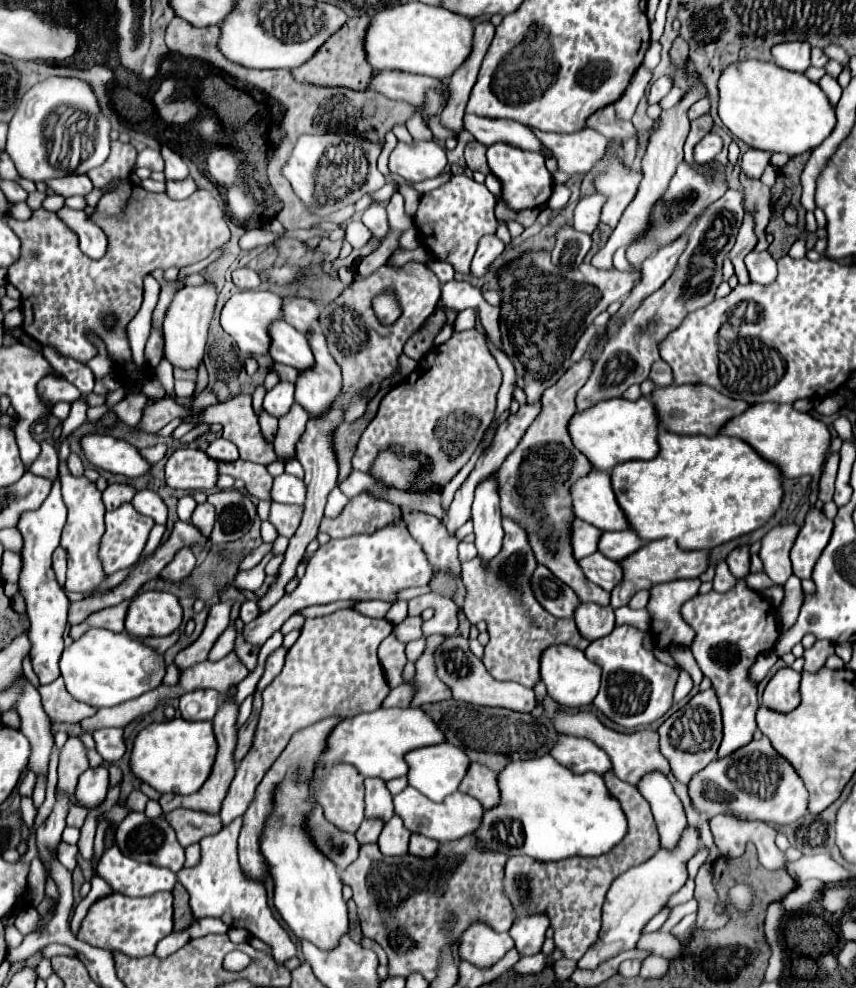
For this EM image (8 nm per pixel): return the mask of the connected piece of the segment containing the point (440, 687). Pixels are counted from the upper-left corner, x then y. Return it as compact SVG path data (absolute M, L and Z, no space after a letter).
M433 635L427 641L427 649L421 655L421 659L415 663L415 673L417 673L417 693L413 693L411 705L421 707L425 703L437 703L451 699L451 691L445 689L445 685L437 679L435 675L435 665L433 665L433 651L445 637Z

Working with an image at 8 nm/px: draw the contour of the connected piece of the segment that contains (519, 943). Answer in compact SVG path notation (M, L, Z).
M525 913L517 915L509 935L515 941L515 947L521 951L521 955L535 955L543 941L545 941L545 931L549 929L549 917L543 913Z

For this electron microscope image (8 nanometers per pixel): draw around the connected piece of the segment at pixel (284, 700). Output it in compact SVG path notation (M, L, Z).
M353 609L305 621L299 639L285 655L283 671L269 687L263 689L263 709L253 747L237 765L235 779L219 813L223 825L245 815L245 809L255 797L257 785L295 731L329 715L355 717L357 713L379 709L381 701L389 693L389 685L385 683L383 669L377 659L377 647L391 629L389 621L371 619Z

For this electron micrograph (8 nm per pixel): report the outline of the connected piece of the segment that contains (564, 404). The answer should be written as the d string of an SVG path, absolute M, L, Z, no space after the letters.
M581 359L579 363L571 365L561 375L561 379L553 383L553 387L545 389L541 397L543 401L541 415L527 429L517 449L503 461L497 477L499 477L501 513L503 517L517 521L517 525L521 525L527 531L529 545L535 553L537 563L545 565L549 571L555 573L555 577L567 583L581 597L581 601L593 601L605 607L609 605L611 595L599 585L593 585L581 573L581 567L573 557L573 545L571 545L571 523L575 519L571 487L573 481L585 477L585 473L591 473L593 465L573 445L569 437L569 421L577 411L575 393L587 381L591 367L593 367L591 361Z

